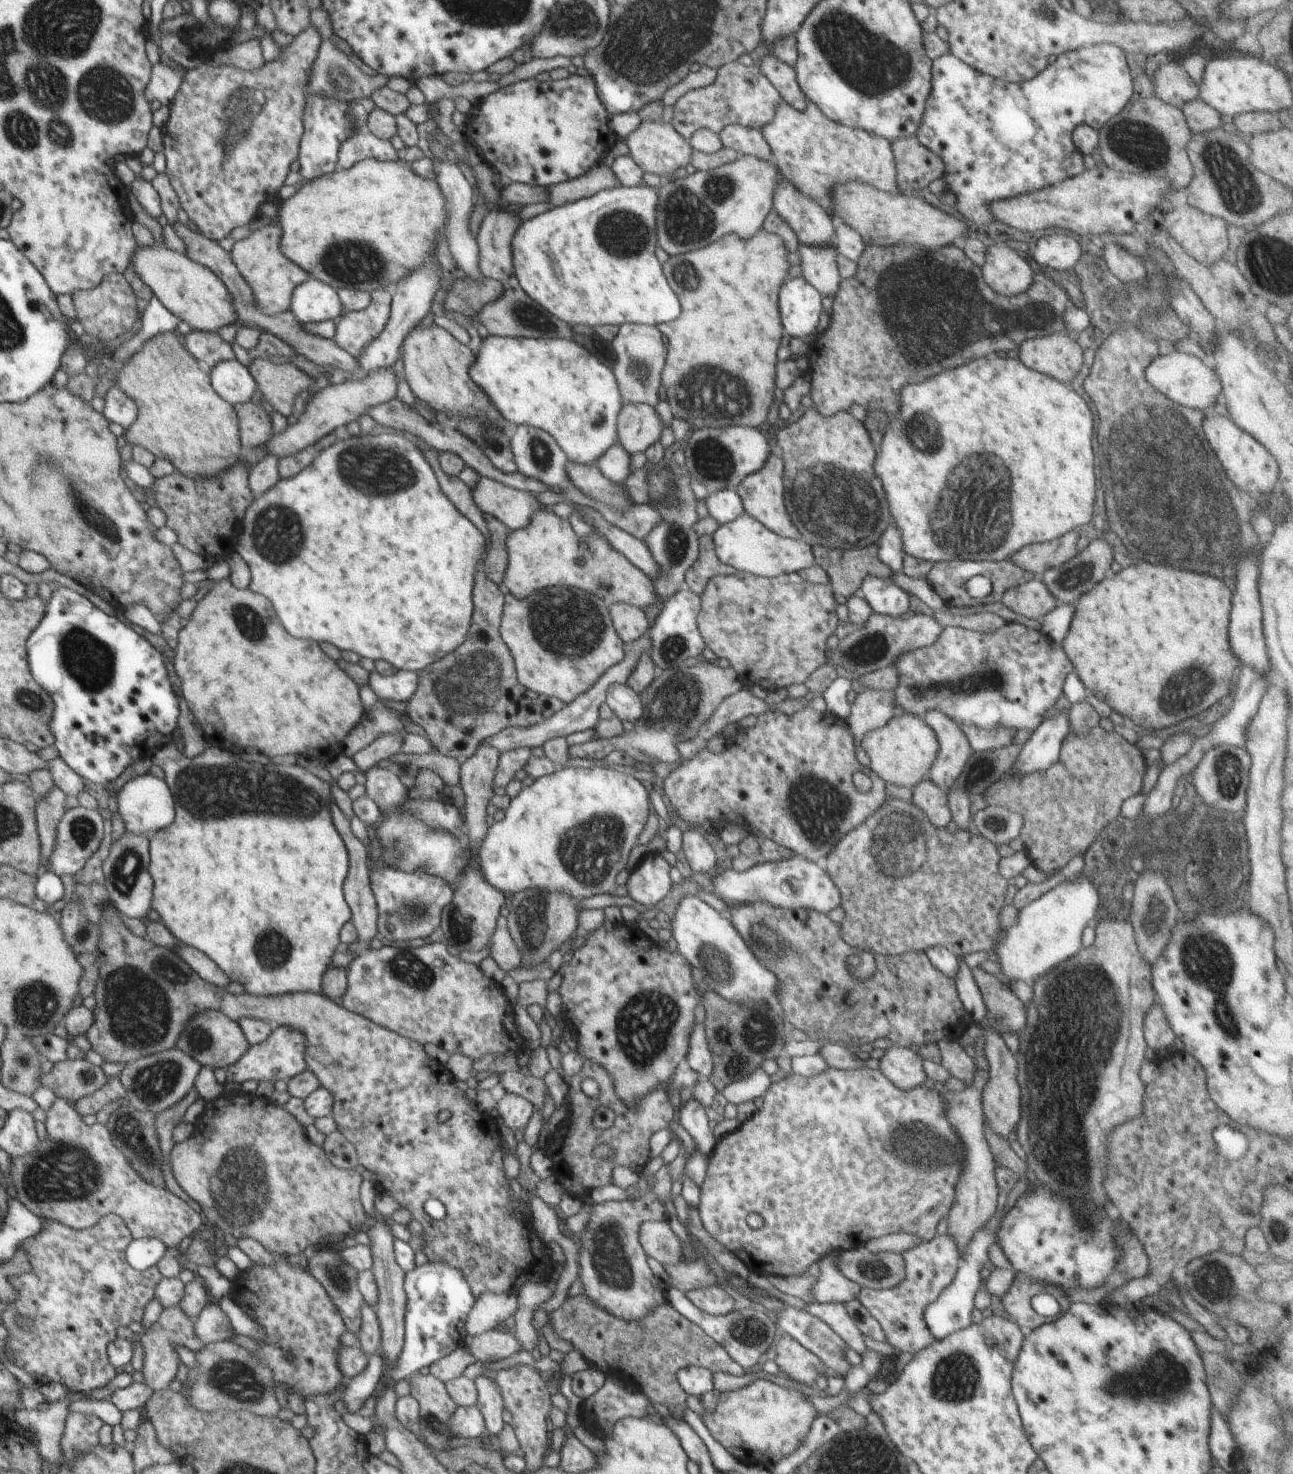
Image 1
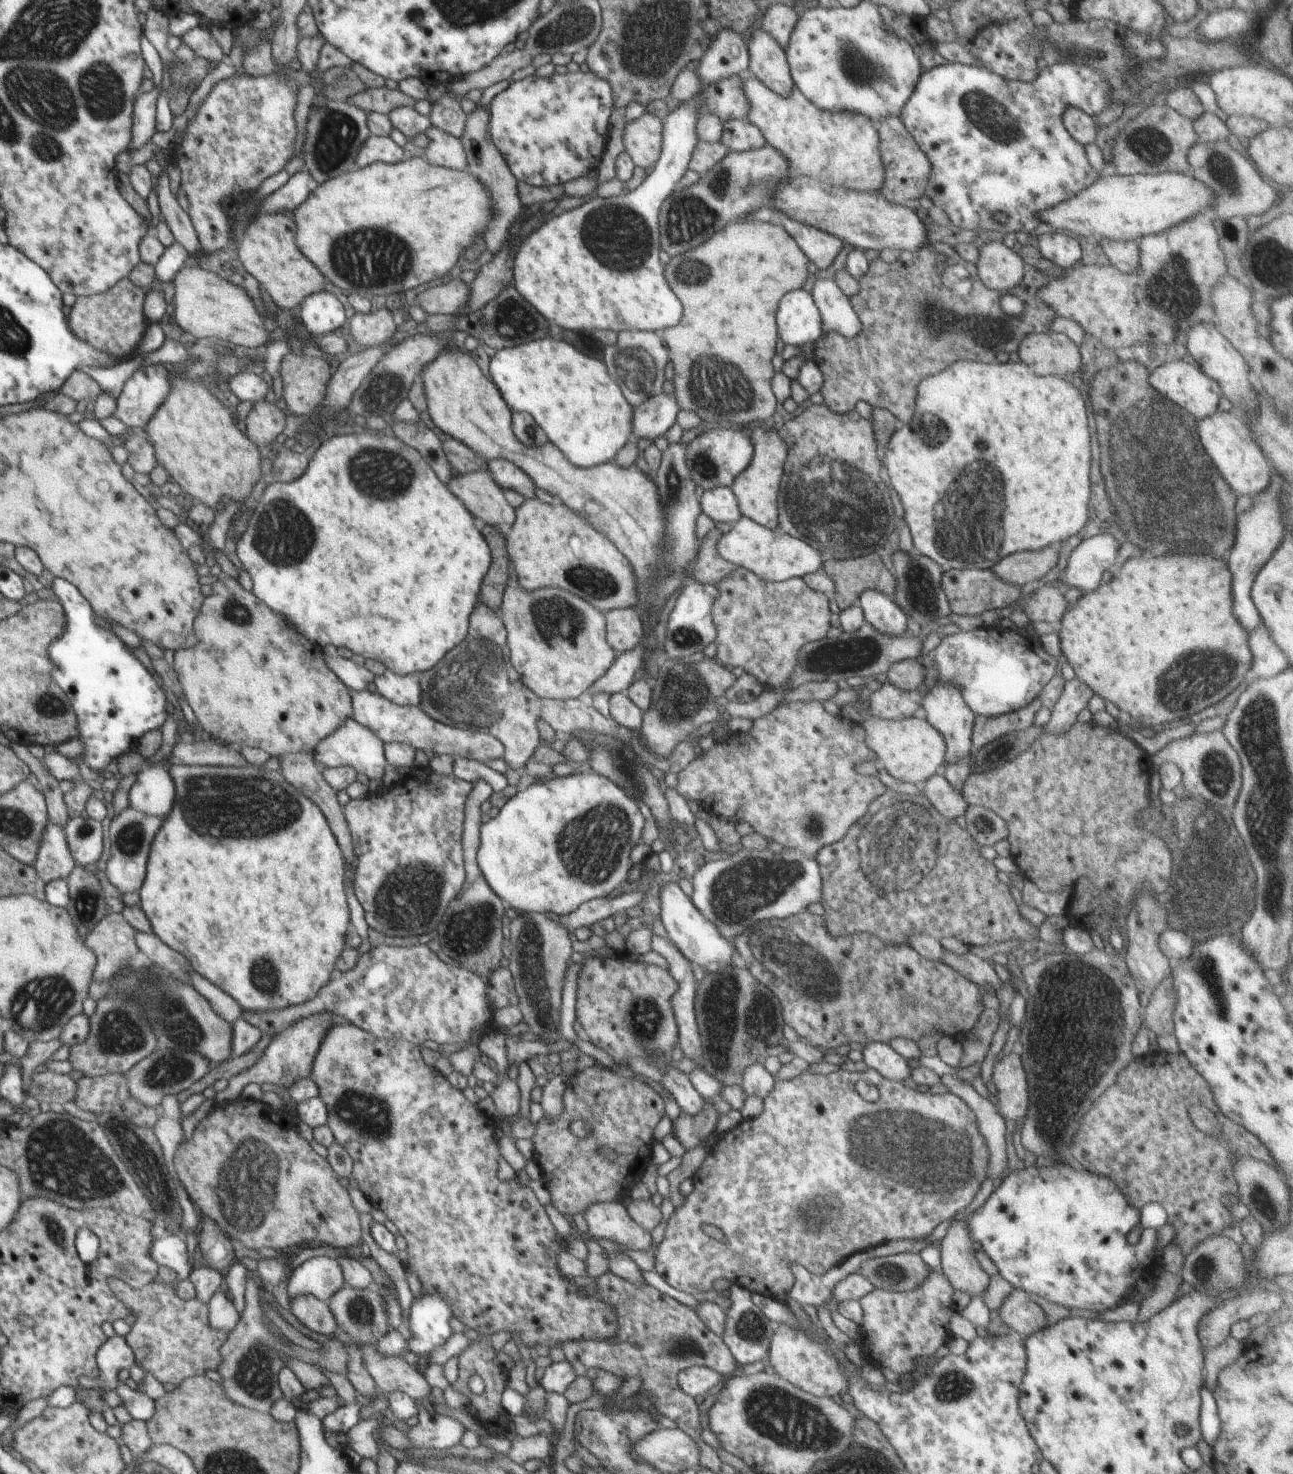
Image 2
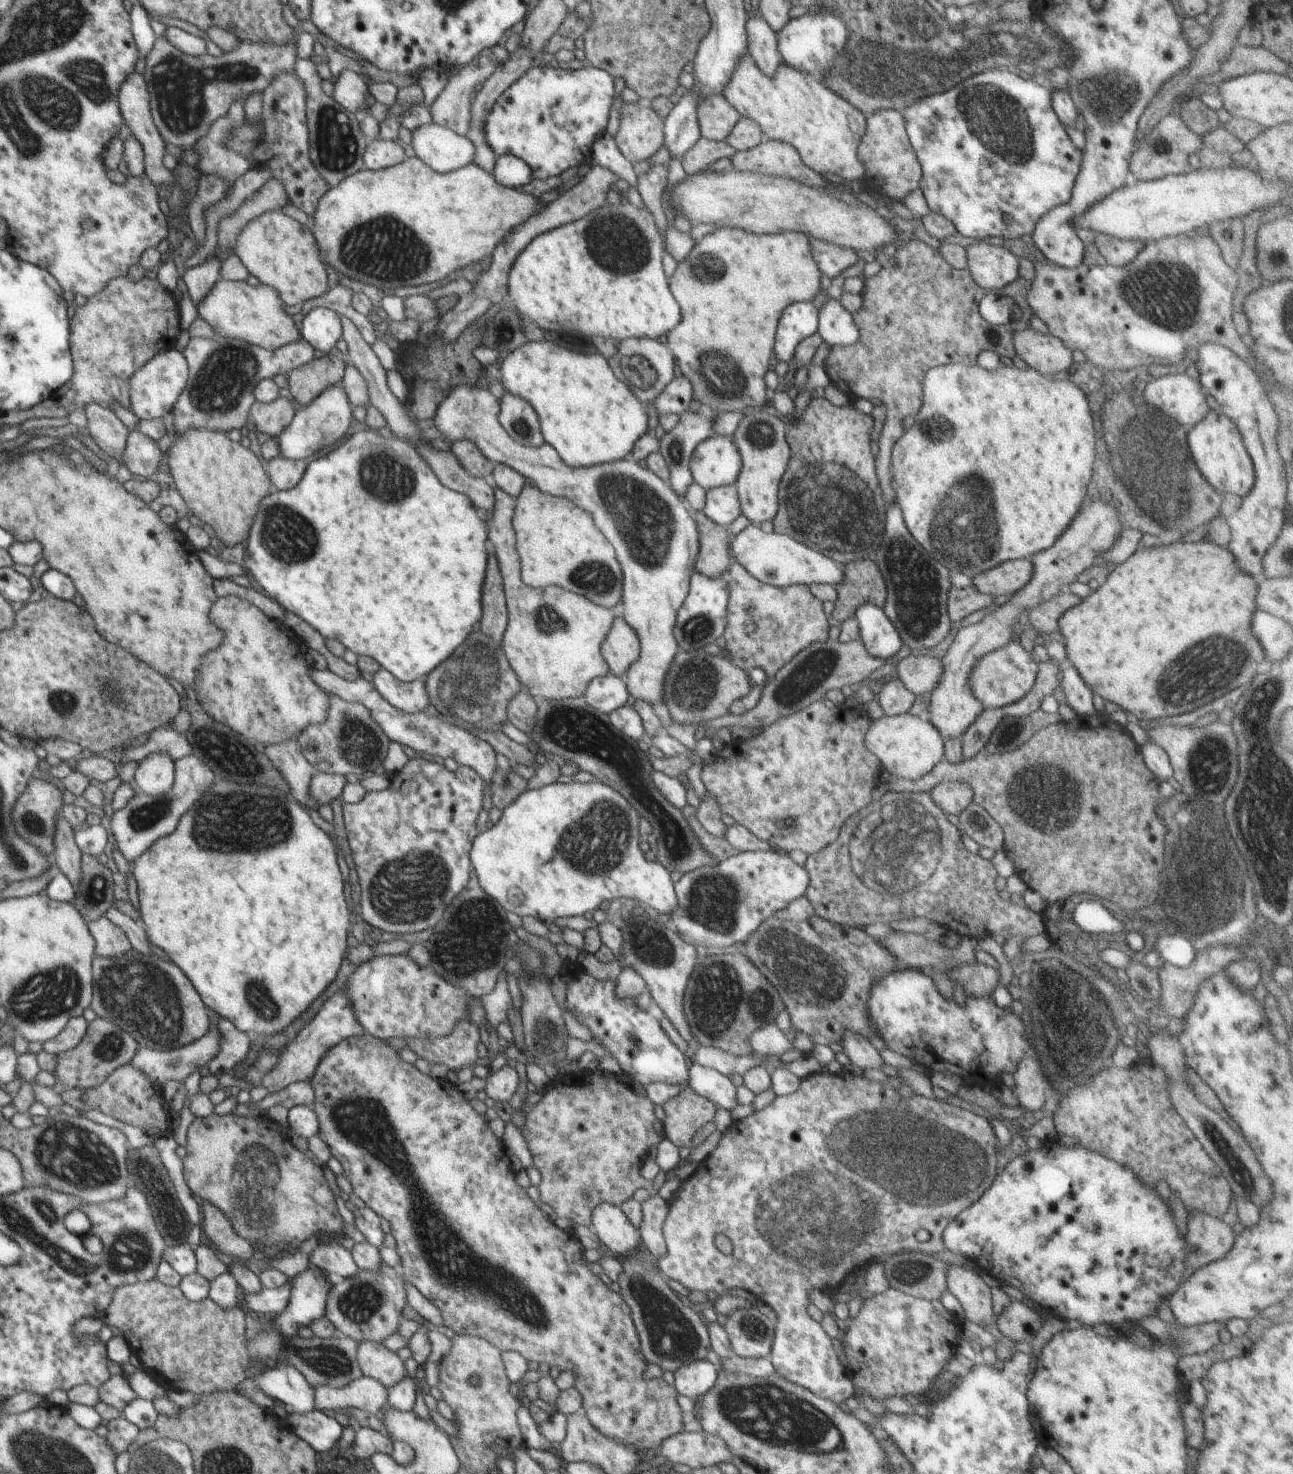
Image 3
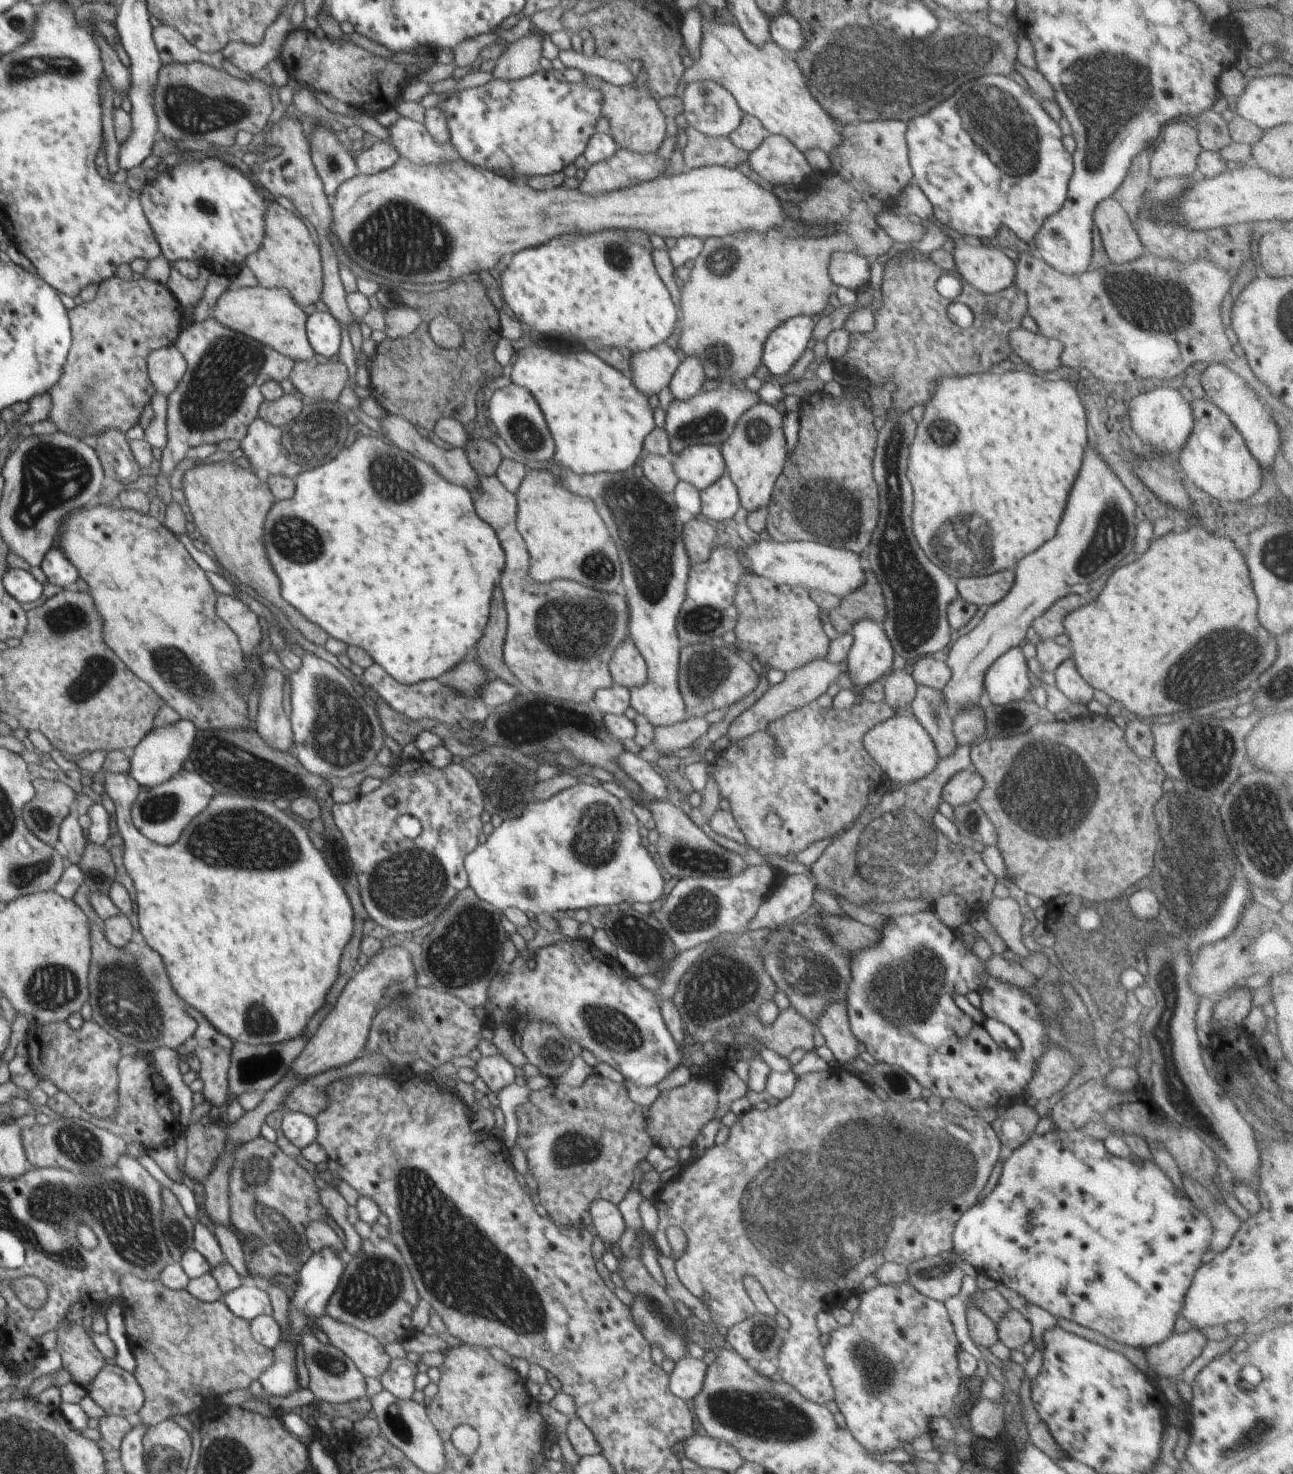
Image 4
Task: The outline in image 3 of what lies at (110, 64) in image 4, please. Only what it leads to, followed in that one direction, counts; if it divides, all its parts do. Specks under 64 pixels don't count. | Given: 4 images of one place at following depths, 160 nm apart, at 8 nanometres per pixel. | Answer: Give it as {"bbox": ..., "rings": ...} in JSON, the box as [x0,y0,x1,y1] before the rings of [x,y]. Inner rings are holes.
{"bbox":[118,71,174,186],"rings":[[[134,71],[125,78],[125,81],[120,85],[118,93],[119,107],[125,120],[125,124],[130,128],[130,132],[134,135],[143,146],[143,155],[145,162],[145,174],[148,178],[157,186],[170,186],[173,183],[174,178],[167,168],[164,167],[162,163],[162,158],[166,154],[166,149],[164,146],[164,140],[159,133],[159,130],[154,124],[151,108],[149,105],[149,90],[147,87],[147,82],[142,74]]]}

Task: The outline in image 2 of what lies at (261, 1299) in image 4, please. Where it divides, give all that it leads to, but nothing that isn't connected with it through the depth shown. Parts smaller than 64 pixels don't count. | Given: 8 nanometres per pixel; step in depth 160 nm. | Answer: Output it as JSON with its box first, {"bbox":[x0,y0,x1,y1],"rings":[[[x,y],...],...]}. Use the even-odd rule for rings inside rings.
{"bbox":[286,1257,346,1303],"rings":[[[313,1257],[289,1271],[286,1292],[290,1301],[296,1297],[314,1296],[328,1303],[330,1297],[346,1284],[337,1259]]]}

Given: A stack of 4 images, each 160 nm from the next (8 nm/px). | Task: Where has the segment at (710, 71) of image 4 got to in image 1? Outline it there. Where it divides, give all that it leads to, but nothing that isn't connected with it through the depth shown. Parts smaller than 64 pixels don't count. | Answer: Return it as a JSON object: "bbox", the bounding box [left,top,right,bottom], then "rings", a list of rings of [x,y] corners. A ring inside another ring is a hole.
{"bbox":[760,100,899,210],"rings":[[[810,100],[803,111],[782,101],[776,107],[773,119],[760,131],[770,145],[772,159],[783,179],[793,183],[803,195],[815,199],[826,210],[831,208],[829,194],[838,183],[866,183],[884,192],[899,192],[895,158],[889,140],[863,128],[830,120]]]}

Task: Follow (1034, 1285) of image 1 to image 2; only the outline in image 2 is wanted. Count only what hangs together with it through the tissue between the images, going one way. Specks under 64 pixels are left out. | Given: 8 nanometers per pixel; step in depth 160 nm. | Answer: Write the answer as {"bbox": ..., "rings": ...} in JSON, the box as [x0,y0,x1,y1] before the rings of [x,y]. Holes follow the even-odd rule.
{"bbox":[1000,1289,1047,1337],"rings":[[[1013,1289],[1012,1294],[1000,1307],[1002,1322],[1005,1322],[1017,1337],[1031,1336],[1043,1329],[1047,1322],[1042,1308],[1028,1300],[1029,1295],[1020,1289]]]}

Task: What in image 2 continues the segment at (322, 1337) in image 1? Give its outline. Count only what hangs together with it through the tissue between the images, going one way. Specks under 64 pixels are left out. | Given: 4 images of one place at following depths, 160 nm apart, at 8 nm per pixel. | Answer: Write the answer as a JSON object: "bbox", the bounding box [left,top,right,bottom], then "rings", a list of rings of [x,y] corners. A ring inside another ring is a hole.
{"bbox":[290,1296,338,1336],"rings":[[[314,1296],[296,1297],[290,1302],[294,1316],[307,1326],[308,1330],[330,1336],[338,1331],[337,1322],[327,1303]]]}

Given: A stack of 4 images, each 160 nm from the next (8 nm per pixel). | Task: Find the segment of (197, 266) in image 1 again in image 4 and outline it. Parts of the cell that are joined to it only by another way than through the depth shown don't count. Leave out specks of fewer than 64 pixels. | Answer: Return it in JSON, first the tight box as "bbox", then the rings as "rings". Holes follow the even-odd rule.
{"bbox":[214,287,315,361],"rings":[[[231,287],[219,298],[214,310],[215,319],[224,326],[254,338],[264,346],[273,348],[292,361],[309,361],[315,350],[307,337],[305,324],[309,316],[296,304],[288,289],[266,287]]]}

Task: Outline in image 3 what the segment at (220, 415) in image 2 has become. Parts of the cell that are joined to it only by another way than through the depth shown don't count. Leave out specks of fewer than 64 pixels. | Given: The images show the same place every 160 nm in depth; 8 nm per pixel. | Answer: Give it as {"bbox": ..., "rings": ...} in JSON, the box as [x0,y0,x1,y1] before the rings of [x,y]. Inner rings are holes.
{"bbox":[168,429,273,549],"rings":[[[206,429],[176,434],[168,466],[189,512],[208,524],[220,542],[231,549],[246,544],[257,508],[273,487],[263,463],[248,448],[247,442],[234,442],[227,434]]]}

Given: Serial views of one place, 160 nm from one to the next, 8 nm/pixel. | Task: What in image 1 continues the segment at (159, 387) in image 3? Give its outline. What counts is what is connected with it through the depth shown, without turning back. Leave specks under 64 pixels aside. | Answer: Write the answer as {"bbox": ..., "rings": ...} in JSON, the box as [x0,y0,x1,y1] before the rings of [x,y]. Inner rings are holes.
{"bbox":[102,385,138,429],"rings":[[[118,385],[111,387],[105,395],[105,405],[102,413],[110,422],[116,422],[129,429],[137,419],[138,407],[136,401]]]}

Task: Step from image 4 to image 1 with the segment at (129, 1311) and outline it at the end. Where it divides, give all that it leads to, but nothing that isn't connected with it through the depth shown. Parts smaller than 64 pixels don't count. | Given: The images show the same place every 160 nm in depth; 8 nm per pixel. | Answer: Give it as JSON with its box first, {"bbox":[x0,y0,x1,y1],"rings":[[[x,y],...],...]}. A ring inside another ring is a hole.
{"bbox":[141,1304,205,1391],"rings":[[[180,1304],[164,1307],[158,1320],[141,1336],[144,1350],[143,1368],[141,1374],[145,1383],[155,1391],[161,1391],[175,1385],[175,1379],[184,1370],[179,1366],[178,1352],[175,1346],[184,1346],[198,1354],[205,1346],[205,1342],[195,1333],[196,1318],[189,1317]]]}

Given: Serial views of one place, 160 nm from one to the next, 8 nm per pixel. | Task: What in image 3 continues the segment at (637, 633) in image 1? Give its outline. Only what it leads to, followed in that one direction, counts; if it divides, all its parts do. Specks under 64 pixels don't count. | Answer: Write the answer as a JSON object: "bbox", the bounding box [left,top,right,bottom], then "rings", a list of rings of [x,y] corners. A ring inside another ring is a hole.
{"bbox":[601,617,640,677],"rings":[[[616,617],[601,646],[610,674],[619,677],[628,672],[639,659],[640,651],[639,638],[634,629],[622,617]]]}

